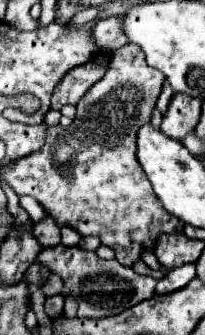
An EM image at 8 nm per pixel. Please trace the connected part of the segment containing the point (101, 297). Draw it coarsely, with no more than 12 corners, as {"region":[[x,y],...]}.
{"region":[[81,247],[35,263],[63,279],[77,317],[101,319],[151,299],[157,279]]}

